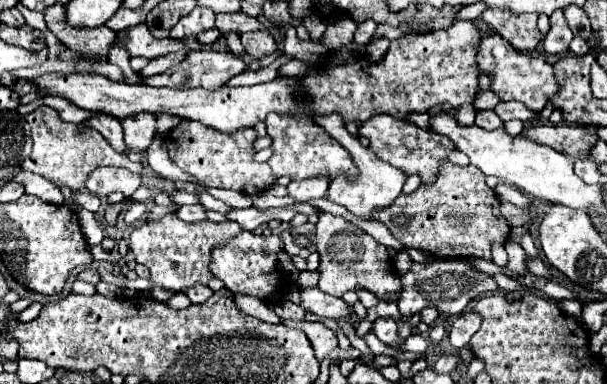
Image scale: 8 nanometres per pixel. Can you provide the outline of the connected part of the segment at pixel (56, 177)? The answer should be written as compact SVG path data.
M40 105L30 115L26 115L26 121L32 127L34 145L32 145L32 153L22 163L22 169L46 177L56 187L64 185L64 187L70 187L72 191L82 191L86 177L90 175L90 171L94 171L98 167L112 165L112 167L130 169L134 173L142 173L142 169L144 169L140 163L132 163L126 155L114 153L114 149L110 149L110 145L104 141L104 137L98 131L62 121L60 115L52 107Z

